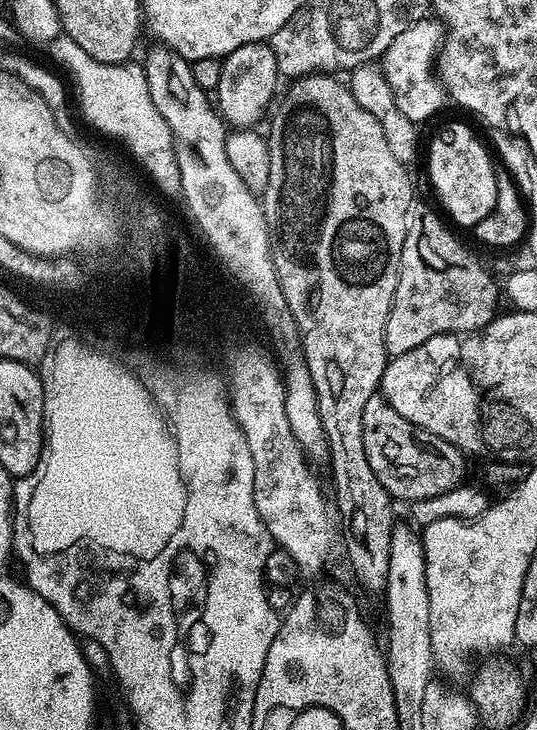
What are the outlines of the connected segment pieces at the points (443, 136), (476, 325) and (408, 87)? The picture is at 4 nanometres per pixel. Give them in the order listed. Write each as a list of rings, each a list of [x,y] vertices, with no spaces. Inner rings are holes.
[[[448,124],[433,138],[428,148],[428,176],[441,206],[448,211],[447,219],[453,225],[461,224],[468,230],[475,229],[476,224],[495,209],[498,168],[492,165],[493,157],[485,141],[481,140],[468,124]]]
[[[443,219],[424,220],[424,228],[412,228],[412,240],[407,240],[408,244],[412,244],[412,256],[402,250],[400,273],[404,275],[404,280],[398,278],[386,322],[384,341],[389,357],[406,354],[406,350],[414,350],[414,346],[422,346],[422,342],[435,336],[479,332],[497,315],[498,284],[492,281],[491,274],[464,249],[463,242],[451,230],[453,231]]]
[[[425,18],[402,30],[402,34],[398,34],[398,38],[394,38],[384,51],[382,67],[392,87],[394,102],[398,102],[398,110],[414,122],[430,119],[443,106],[444,100],[446,104],[446,91],[436,69],[445,37],[446,32],[439,19]]]

